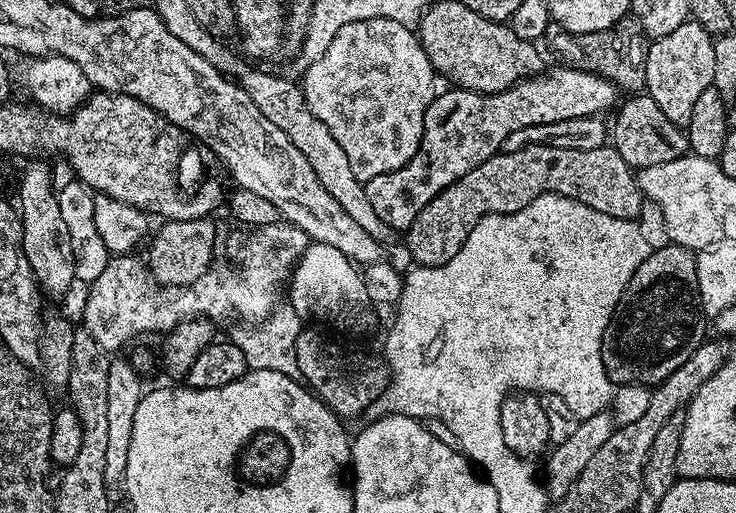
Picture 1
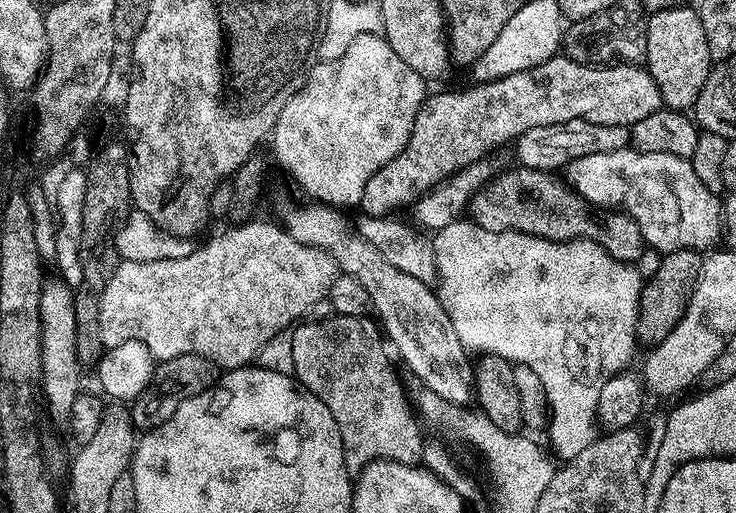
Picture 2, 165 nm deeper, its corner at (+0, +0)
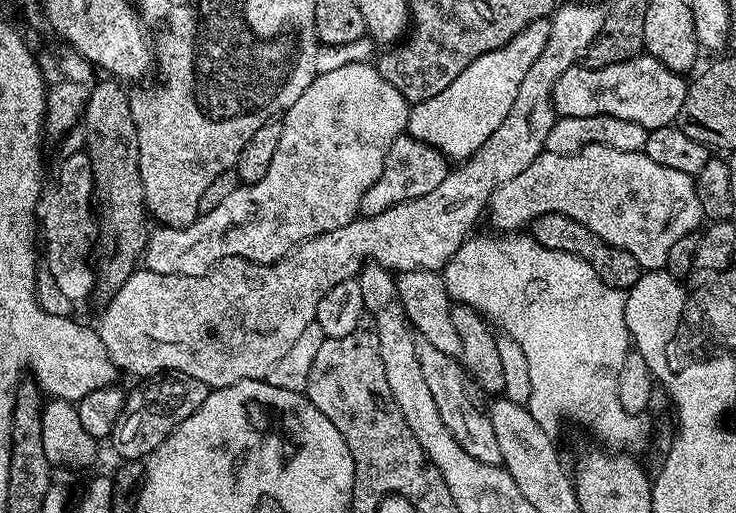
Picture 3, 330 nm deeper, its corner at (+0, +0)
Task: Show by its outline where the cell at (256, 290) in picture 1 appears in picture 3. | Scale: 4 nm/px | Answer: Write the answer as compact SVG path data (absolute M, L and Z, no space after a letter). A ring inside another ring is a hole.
M561 3L557 7L548 20L550 34L546 38L546 46L542 46L542 54L538 54L534 66L526 70L526 78L522 78L522 86L518 86L518 98L514 98L510 114L502 118L502 126L498 126L498 130L494 130L494 134L482 142L480 149L469 160L457 163L446 178L438 182L438 187L430 190L430 194L390 206L390 210L382 210L382 214L360 216L338 230L310 238L272 264L253 264L251 260L231 256L229 260L221 260L205 276L154 274L147 270L133 272L130 278L126 278L122 290L118 290L118 294L103 305L101 312L104 313L98 323L102 342L117 369L121 373L129 372L135 378L170 372L190 374L190 378L198 378L198 382L205 384L209 390L234 386L234 382L243 380L263 380L274 362L301 337L302 330L315 321L322 294L326 294L330 286L338 286L338 282L353 279L359 273L362 261L378 263L397 273L419 268L440 272L475 229L472 227L476 219L485 215L498 186L522 174L522 170L526 170L526 166L530 166L530 162L534 162L534 158L544 151L550 126L554 126L558 118L556 107L552 104L554 82L558 82L566 70L583 61L584 53L602 30L604 13L605 9L596 4Z

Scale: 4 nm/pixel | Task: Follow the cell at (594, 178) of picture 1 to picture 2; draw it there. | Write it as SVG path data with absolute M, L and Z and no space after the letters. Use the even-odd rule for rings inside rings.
M512 166L509 172L497 171L484 187L479 188L469 201L467 215L473 224L482 226L482 230L495 232L526 232L533 236L545 236L548 240L576 240L587 238L596 240L612 256L629 262L639 261L639 256L646 252L644 235L638 230L638 222L620 210L600 210L595 216L593 205L589 204L572 184L558 178L556 172L543 172L533 168Z

